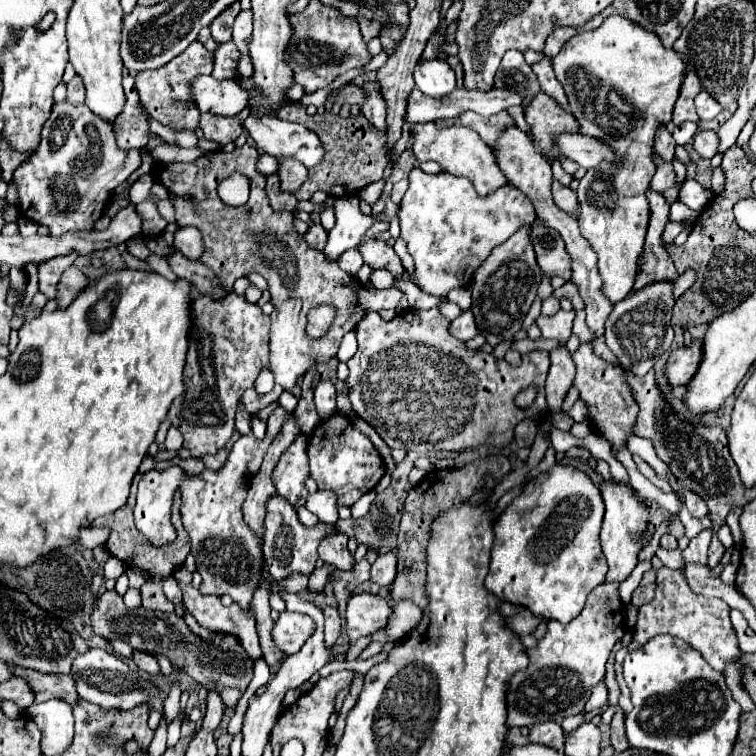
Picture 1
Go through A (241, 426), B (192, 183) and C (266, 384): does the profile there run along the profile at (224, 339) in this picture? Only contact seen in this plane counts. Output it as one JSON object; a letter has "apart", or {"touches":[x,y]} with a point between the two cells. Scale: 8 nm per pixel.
{"A":{"touches":[234,416]},"B":{"touches":[268,341]},"C":{"touches":[258,374]}}

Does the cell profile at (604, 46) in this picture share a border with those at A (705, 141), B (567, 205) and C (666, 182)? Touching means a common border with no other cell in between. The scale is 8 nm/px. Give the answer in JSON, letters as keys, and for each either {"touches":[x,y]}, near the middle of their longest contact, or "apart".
{"A":"apart","B":{"touches":[579,203]},"C":{"touches":[655,170]}}

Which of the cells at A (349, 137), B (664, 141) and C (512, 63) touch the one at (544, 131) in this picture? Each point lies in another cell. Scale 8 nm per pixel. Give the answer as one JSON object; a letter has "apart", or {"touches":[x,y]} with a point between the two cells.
{"A":"apart","B":"apart","C":{"touches":[533,99]}}

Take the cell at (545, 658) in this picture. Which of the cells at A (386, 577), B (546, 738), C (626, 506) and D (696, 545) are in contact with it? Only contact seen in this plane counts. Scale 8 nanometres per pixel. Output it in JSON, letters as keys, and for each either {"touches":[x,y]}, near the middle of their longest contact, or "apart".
{"A":"apart","B":{"touches":[548,720]},"C":{"touches":[611,583]},"D":"apart"}

